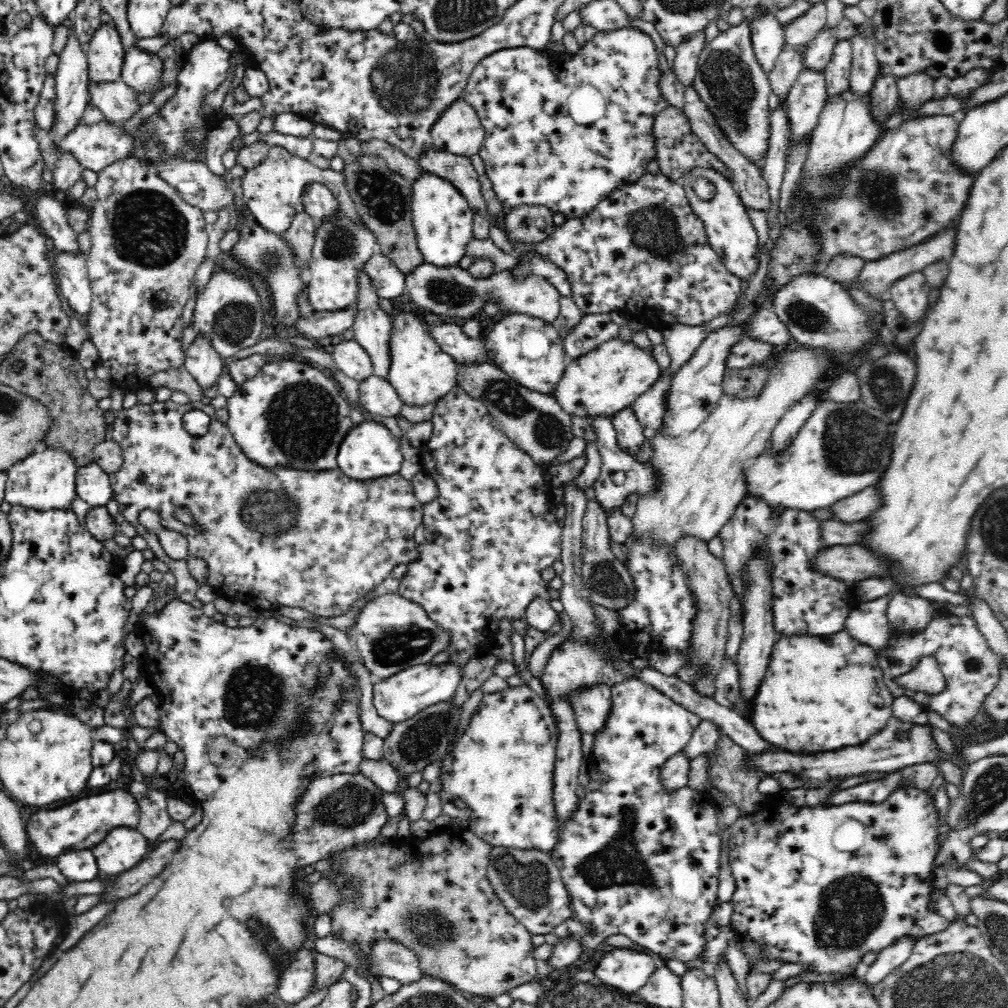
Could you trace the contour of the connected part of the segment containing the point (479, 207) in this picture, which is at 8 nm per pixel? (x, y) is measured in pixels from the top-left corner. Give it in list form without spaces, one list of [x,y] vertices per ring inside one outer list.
[[[434,146],[423,150],[417,162],[424,170],[438,174],[454,183],[471,204],[473,212],[488,214],[486,203],[480,193],[480,180],[470,161],[470,157],[456,155]]]

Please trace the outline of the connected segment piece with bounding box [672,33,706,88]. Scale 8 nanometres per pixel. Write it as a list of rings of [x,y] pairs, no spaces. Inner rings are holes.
[[[701,33],[687,41],[682,47],[676,48],[672,69],[674,74],[676,74],[676,80],[682,84],[683,88],[690,88],[694,84],[699,56],[706,46],[705,41],[706,36]]]

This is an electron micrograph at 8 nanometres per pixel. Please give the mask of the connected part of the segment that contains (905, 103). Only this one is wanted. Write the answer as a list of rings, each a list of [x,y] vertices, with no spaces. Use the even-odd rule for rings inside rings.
[[[921,72],[897,80],[899,107],[901,108],[901,113],[897,118],[898,123],[923,117],[920,110],[924,108],[928,100],[934,98],[933,84],[934,80]]]

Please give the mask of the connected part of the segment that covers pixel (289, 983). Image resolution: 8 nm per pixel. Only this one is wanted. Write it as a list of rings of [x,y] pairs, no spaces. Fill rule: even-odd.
[[[313,949],[300,951],[296,962],[290,962],[290,966],[284,967],[283,975],[280,976],[280,987],[277,995],[286,1004],[298,1004],[306,996],[317,991],[316,983],[316,957]]]

